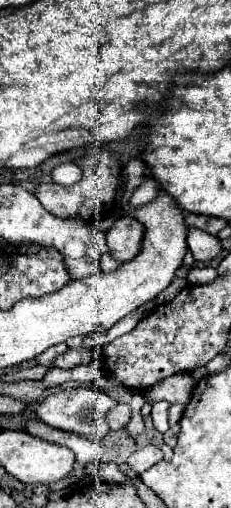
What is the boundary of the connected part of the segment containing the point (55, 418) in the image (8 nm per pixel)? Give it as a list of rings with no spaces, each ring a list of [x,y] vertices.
[[[73,387],[73,389],[63,389],[57,393],[51,393],[37,405],[37,417],[47,423],[49,427],[63,429],[81,437],[95,437],[103,439],[109,433],[109,427],[105,423],[105,415],[117,405],[113,397],[103,393],[101,389],[95,387]]]

